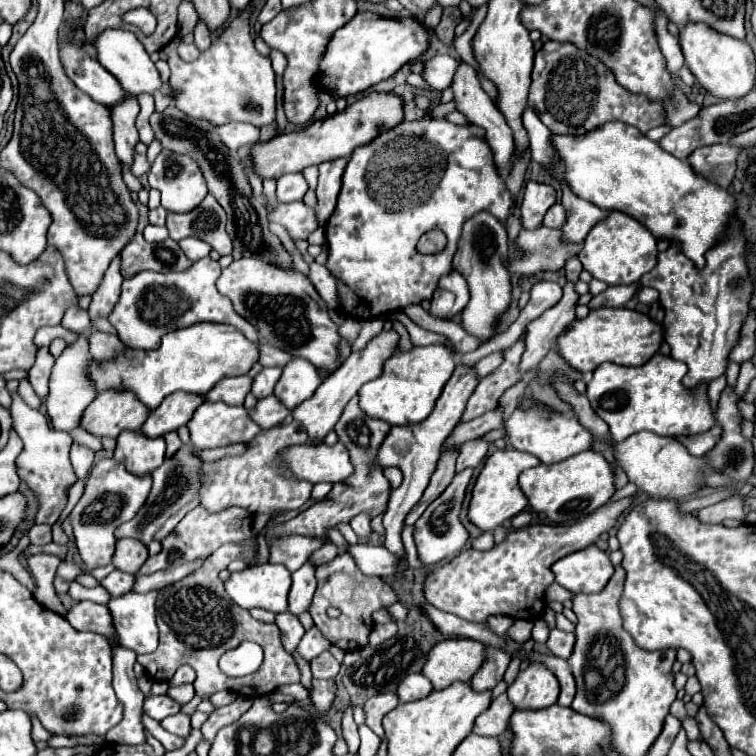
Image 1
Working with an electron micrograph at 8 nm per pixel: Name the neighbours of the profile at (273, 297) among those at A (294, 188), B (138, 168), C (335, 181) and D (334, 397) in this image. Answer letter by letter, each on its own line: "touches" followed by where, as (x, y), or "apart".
A: apart
B: apart
C: apart
D: touches (335, 369)

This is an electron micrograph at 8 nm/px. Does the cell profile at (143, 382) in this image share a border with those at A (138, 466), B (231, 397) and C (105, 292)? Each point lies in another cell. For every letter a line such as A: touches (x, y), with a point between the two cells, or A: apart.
A: apart
B: touches (224, 378)
C: apart

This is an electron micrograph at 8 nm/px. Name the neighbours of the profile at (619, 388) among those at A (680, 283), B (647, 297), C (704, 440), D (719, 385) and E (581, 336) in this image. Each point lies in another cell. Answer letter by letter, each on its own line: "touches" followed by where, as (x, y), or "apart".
A: touches (685, 373)
B: apart
C: touches (695, 433)
D: touches (709, 399)
E: touches (622, 364)

